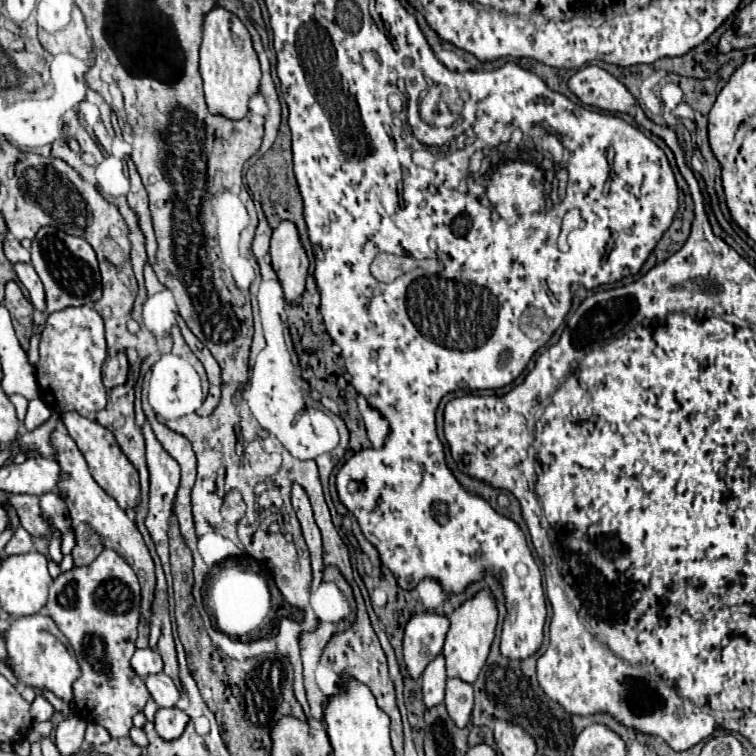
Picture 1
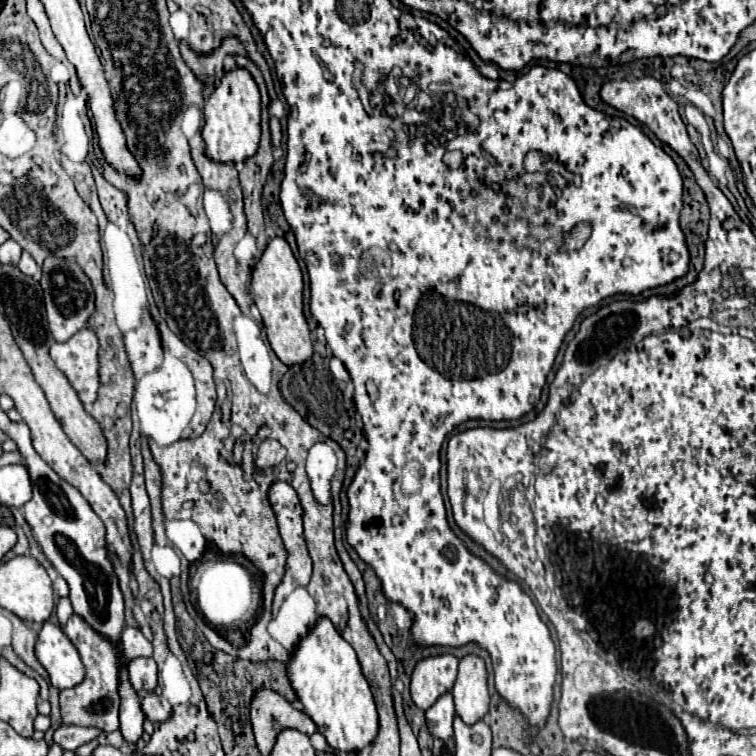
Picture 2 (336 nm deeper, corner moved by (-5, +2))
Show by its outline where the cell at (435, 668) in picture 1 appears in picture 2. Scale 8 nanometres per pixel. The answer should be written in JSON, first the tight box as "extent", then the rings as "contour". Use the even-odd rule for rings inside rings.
{"extent":[425,692,455,740],"contour":[[[445,692],[437,698],[437,702],[425,710],[427,718],[427,728],[433,736],[447,740],[453,734],[453,718],[455,718],[455,706],[453,706],[453,696],[451,692]]]}

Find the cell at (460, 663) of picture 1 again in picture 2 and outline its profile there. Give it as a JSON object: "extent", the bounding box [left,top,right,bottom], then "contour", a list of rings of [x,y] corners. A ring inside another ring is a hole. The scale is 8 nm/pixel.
{"extent":[453,654,489,724],"contour":[[[465,654],[459,660],[459,674],[453,684],[455,710],[465,724],[475,724],[489,710],[487,668],[485,660],[477,654]]]}

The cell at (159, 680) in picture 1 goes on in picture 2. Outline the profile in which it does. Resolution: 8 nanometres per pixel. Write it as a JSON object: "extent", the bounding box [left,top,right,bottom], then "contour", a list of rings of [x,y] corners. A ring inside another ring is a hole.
{"extent":[127,658,157,694],"contour":[[[135,658],[127,666],[129,682],[137,694],[153,692],[157,688],[157,664],[153,658]]]}

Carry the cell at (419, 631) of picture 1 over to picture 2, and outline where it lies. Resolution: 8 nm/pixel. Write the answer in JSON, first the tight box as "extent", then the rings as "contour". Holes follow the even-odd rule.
{"extent":[411,654,459,710],"contour":[[[437,654],[421,658],[415,664],[415,670],[411,674],[411,696],[421,710],[427,710],[433,704],[433,700],[437,700],[441,694],[453,688],[453,680],[457,678],[457,662],[459,660],[453,654]]]}

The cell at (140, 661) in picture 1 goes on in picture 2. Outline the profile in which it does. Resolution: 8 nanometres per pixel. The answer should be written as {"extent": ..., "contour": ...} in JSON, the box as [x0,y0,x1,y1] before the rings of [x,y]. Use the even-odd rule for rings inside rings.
{"extent":[121,628,153,658],"contour":[[[125,628],[121,634],[121,642],[123,642],[123,650],[125,650],[127,658],[139,658],[139,656],[149,658],[149,656],[153,656],[151,642],[137,628]]]}

